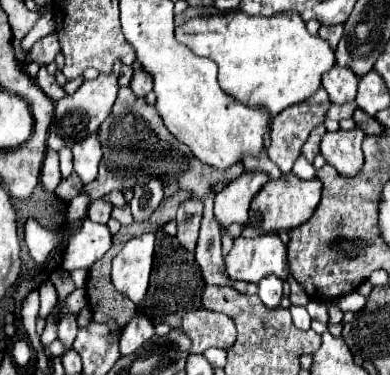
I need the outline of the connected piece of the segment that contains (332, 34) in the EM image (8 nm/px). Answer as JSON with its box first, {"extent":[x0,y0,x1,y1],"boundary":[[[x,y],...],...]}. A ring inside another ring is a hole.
{"extent":[319,26,343,50],"boundary":[[[321,26],[321,28],[319,28],[319,36],[321,36],[323,40],[327,40],[329,46],[335,50],[339,38],[343,36],[343,26]]]}

